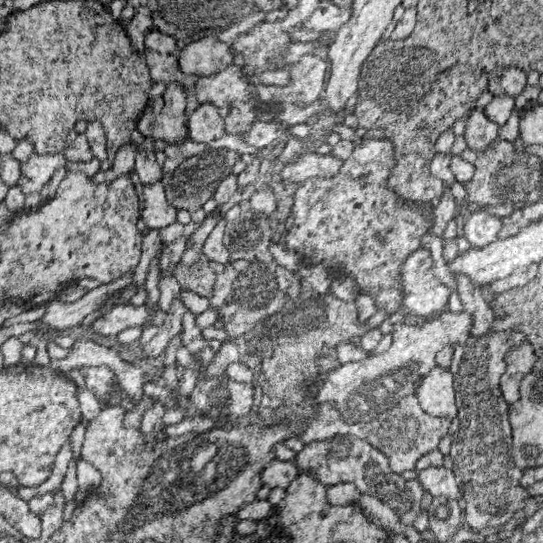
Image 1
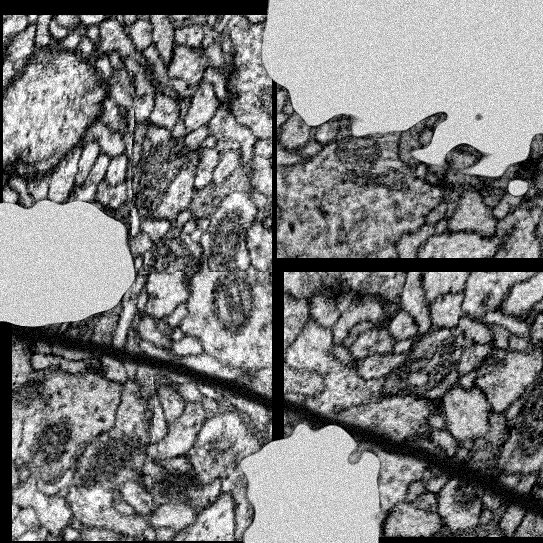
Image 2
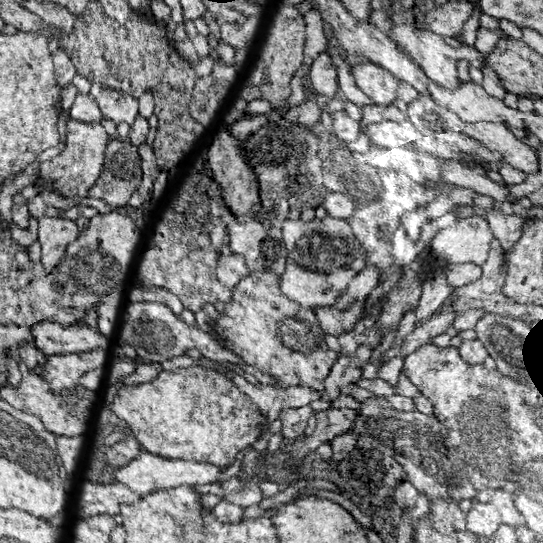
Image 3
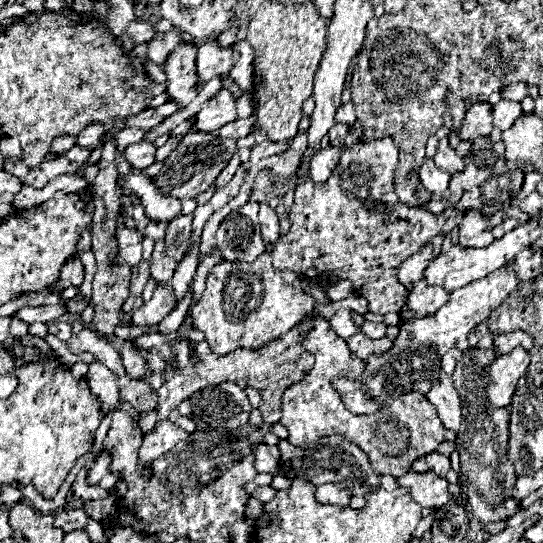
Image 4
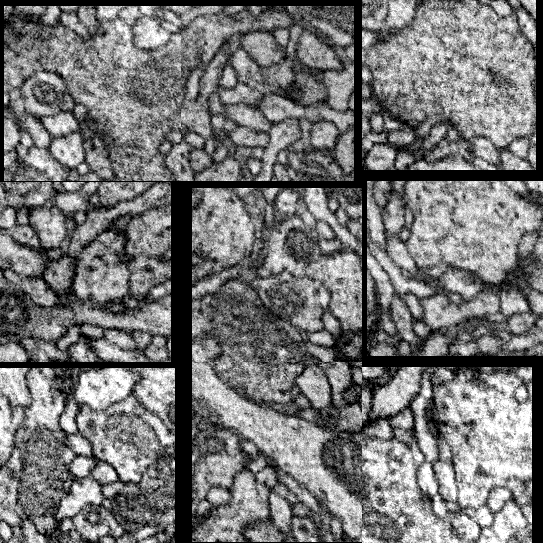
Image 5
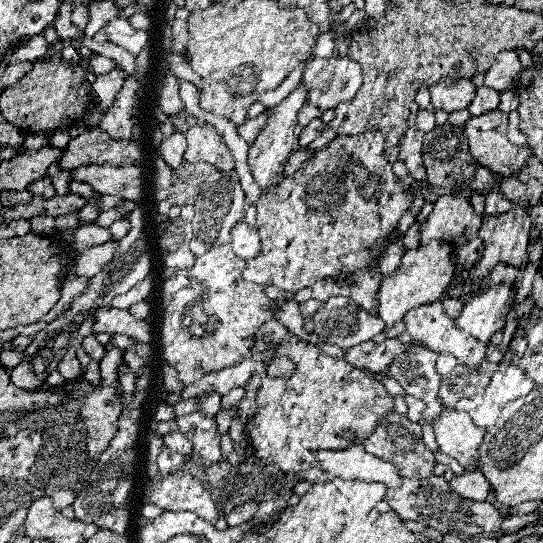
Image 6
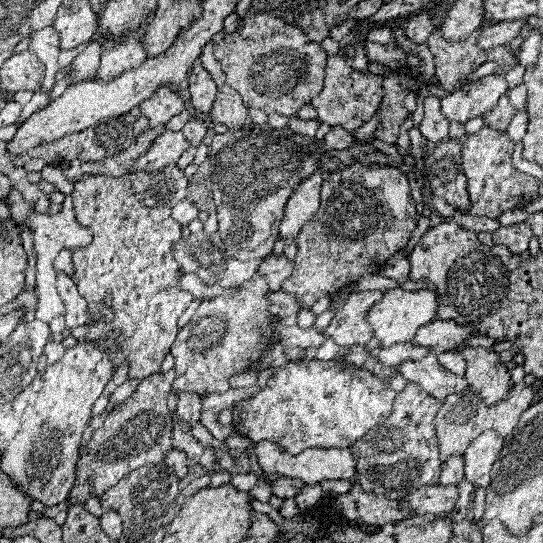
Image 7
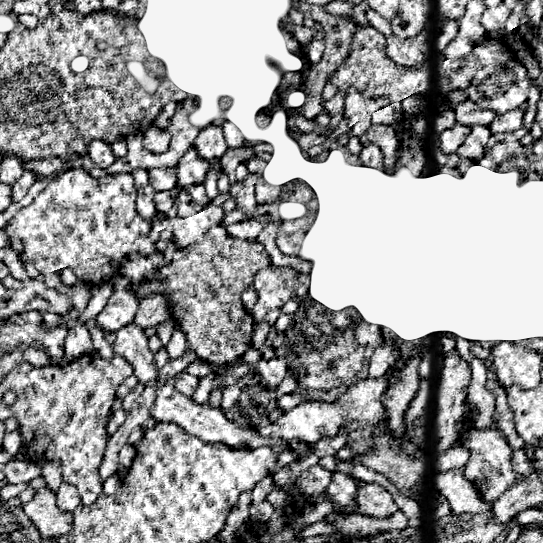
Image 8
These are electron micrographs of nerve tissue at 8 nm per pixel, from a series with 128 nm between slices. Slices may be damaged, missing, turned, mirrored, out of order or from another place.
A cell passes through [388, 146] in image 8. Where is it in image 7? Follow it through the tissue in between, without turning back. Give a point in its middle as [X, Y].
[367, 213]

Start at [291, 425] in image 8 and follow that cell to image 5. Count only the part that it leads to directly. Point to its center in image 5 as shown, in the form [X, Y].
[365, 492]

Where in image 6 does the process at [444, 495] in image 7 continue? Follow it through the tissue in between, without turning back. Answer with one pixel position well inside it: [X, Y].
[474, 487]

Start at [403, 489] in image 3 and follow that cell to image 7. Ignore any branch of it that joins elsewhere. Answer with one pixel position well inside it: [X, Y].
[110, 520]

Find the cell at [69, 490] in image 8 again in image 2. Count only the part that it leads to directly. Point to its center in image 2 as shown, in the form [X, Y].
[113, 460]

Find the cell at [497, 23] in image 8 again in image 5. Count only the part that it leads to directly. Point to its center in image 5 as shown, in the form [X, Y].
[51, 15]

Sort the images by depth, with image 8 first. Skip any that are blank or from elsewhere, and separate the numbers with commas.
8, 5, 1, 4, 2, 6, 3, 7

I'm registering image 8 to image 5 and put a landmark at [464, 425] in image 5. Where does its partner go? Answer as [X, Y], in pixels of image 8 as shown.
[86, 414]

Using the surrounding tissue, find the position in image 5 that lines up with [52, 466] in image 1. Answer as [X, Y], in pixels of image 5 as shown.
[463, 479]

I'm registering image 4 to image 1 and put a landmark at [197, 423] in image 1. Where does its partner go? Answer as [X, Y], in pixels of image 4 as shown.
[204, 420]

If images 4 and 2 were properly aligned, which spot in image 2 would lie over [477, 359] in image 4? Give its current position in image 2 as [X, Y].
[495, 354]

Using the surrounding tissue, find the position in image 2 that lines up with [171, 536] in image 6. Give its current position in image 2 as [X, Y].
[217, 488]

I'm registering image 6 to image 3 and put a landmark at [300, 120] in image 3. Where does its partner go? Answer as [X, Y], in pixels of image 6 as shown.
[201, 130]

